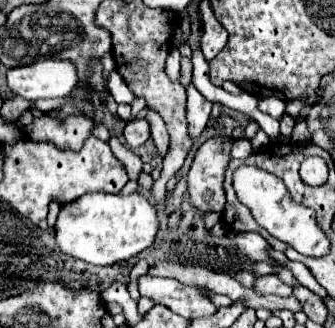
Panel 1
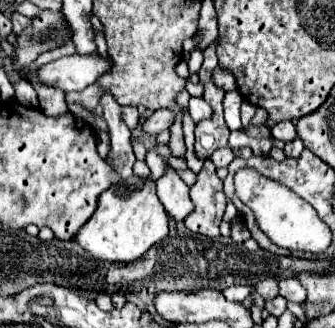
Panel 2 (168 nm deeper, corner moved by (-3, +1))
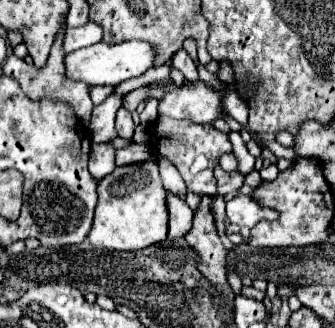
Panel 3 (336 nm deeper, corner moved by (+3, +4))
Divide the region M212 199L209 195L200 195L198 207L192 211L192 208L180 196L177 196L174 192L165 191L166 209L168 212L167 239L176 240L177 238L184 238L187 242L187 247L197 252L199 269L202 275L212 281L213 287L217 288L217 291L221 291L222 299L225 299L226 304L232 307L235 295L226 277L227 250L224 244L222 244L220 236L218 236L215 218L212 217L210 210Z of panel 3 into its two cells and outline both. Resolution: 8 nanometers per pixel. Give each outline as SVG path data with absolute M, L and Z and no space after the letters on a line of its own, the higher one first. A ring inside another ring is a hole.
M165 191L165 201L168 212L167 239L183 238L192 228L194 211L174 192Z
M200 195L200 203L194 210L193 224L183 236L190 250L196 251L200 272L212 281L213 287L221 291L222 299L232 307L235 295L226 277L227 250L218 236L210 204L212 197Z

